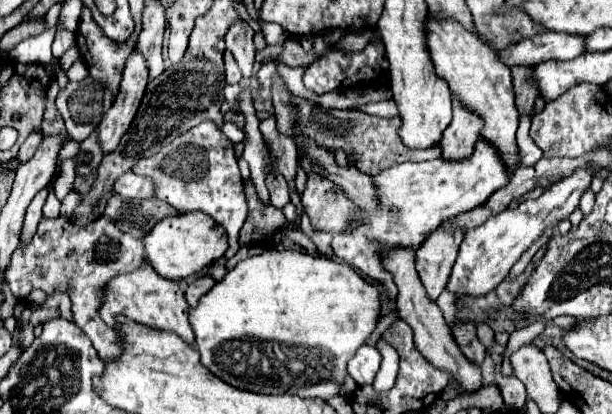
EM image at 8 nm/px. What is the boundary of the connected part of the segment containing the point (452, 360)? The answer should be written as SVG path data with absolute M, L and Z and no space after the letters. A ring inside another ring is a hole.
M395 249L395 251L391 251L391 253L385 255L383 265L385 265L385 269L393 275L395 283L397 283L397 287L399 287L395 315L397 315L399 319L403 319L403 321L413 329L413 343L415 343L417 351L419 351L423 357L427 357L427 361L429 361L433 367L445 371L445 373L453 379L455 389L457 389L459 393L467 393L467 391L461 391L461 385L459 385L459 381L455 379L455 373L457 373L457 377L461 379L461 383L473 383L473 391L471 391L471 393L479 391L479 389L483 387L481 369L479 369L477 365L473 365L471 361L465 359L465 355L459 351L459 345L453 341L451 329L449 329L449 325L445 323L441 309L427 297L425 287L423 287L423 283L419 281L419 275L417 275L417 271L415 271L415 253L413 253L411 249ZM457 363L467 363L467 365L459 365L459 371L457 371L457 367L455 367Z

